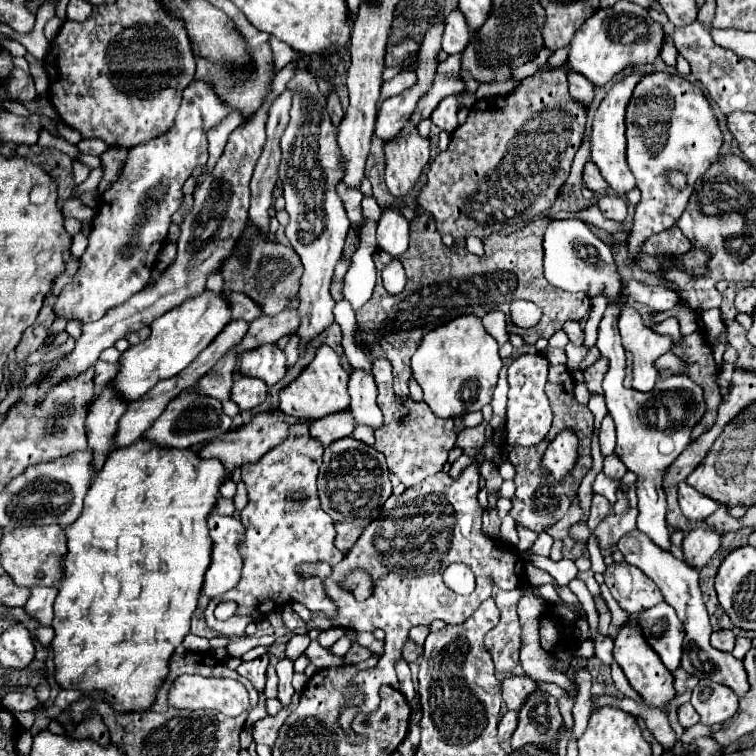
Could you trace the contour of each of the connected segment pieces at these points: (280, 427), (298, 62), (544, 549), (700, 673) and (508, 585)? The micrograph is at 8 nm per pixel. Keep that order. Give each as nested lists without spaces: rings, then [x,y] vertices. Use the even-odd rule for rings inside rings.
[[[269,409],[269,411],[259,411],[253,415],[251,423],[239,427],[237,431],[229,431],[225,433],[223,437],[219,437],[217,441],[205,445],[199,455],[201,457],[217,457],[225,463],[225,469],[227,469],[227,477],[231,477],[231,471],[237,467],[237,465],[243,465],[243,463],[253,463],[253,461],[259,461],[267,451],[271,451],[273,447],[277,447],[281,441],[287,439],[289,435],[289,423],[285,421],[287,415],[281,411],[281,409]]]
[[[299,53],[299,59],[293,59],[289,65],[285,65],[273,79],[269,99],[257,109],[257,113],[251,119],[247,119],[241,127],[237,127],[229,135],[225,151],[219,157],[215,169],[211,171],[207,181],[195,189],[195,205],[181,225],[181,237],[177,243],[177,259],[173,261],[173,265],[167,271],[163,271],[163,275],[159,277],[157,283],[145,287],[141,293],[135,293],[129,301],[125,301],[125,305],[117,305],[117,307],[109,309],[109,313],[105,313],[105,317],[101,321],[83,325],[83,335],[77,339],[77,347],[73,349],[73,353],[61,361],[61,367],[53,369],[53,373],[47,381],[43,381],[41,399],[45,397],[49,385],[53,385],[65,377],[75,377],[77,373],[87,371],[99,359],[103,349],[113,347],[115,341],[119,341],[127,333],[141,329],[145,325],[151,325],[165,311],[181,305],[185,299],[195,297],[205,289],[207,275],[211,271],[217,271],[217,265],[221,265],[221,257],[225,257],[225,253],[229,253],[229,245],[233,245],[233,241],[237,241],[237,233],[241,233],[241,225],[245,225],[245,221],[247,221],[249,181],[251,181],[253,169],[257,165],[257,159],[265,147],[265,139],[267,139],[265,123],[267,123],[269,107],[277,99],[277,95],[281,95],[285,91],[287,83],[301,69],[309,69],[309,63],[311,63],[311,57],[305,53]]]
[[[546,532],[538,534],[538,538],[530,549],[522,553],[522,557],[526,560],[526,555],[534,553],[543,557],[549,557],[550,550],[554,543],[554,539]]]
[[[621,539],[617,543],[617,549],[623,553],[625,561],[631,565],[637,565],[649,579],[655,581],[655,585],[661,589],[665,601],[677,611],[677,617],[681,619],[685,627],[685,639],[683,639],[683,657],[681,657],[681,669],[685,669],[689,675],[697,679],[707,679],[715,683],[723,683],[731,687],[737,697],[743,697],[749,689],[747,683],[747,673],[743,669],[743,661],[735,659],[731,653],[723,653],[709,643],[709,635],[713,633],[709,615],[705,609],[705,603],[701,599],[701,589],[699,589],[699,573],[697,569],[685,565],[681,559],[673,557],[671,553],[665,553],[663,549],[657,549],[653,541],[647,539]]]
[[[471,463],[461,471],[457,479],[453,479],[447,471],[441,471],[415,487],[405,489],[403,495],[391,495],[387,505],[381,509],[379,517],[373,519],[363,535],[357,539],[353,549],[345,555],[345,559],[333,567],[329,579],[323,579],[325,591],[333,601],[337,601],[339,615],[333,621],[339,627],[353,631],[373,631],[383,629],[385,635],[385,655],[371,669],[357,671],[353,675],[353,685],[363,693],[363,703],[355,709],[349,705],[339,715],[339,727],[345,737],[361,745],[367,735],[359,735],[351,729],[351,723],[357,713],[375,713],[379,705],[379,687],[391,685],[399,689],[399,681],[395,675],[395,663],[403,659],[403,645],[409,641],[409,629],[419,623],[431,623],[435,619],[443,619],[453,625],[465,621],[485,599],[491,597],[491,587],[497,583],[501,589],[513,591],[495,591],[493,601],[501,611],[499,623],[487,633],[485,645],[495,661],[497,671],[511,671],[517,665],[519,647],[521,647],[521,627],[517,614],[517,601],[521,591],[517,589],[523,581],[523,559],[515,551],[515,547],[485,537],[481,531],[481,515],[483,509],[477,501],[479,493],[479,465]],[[451,563],[465,563],[471,567],[477,579],[477,587],[473,595],[457,595],[445,585],[441,575]],[[363,569],[369,573],[373,581],[373,595],[361,603],[343,587],[343,581],[351,571]]]

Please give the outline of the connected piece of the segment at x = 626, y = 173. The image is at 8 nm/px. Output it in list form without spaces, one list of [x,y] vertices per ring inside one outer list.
[[[631,73],[627,77],[623,77],[621,81],[613,83],[613,87],[609,89],[609,93],[605,95],[605,99],[601,101],[595,119],[593,119],[593,145],[591,145],[591,159],[597,163],[597,167],[601,169],[603,177],[607,179],[609,187],[623,197],[627,191],[631,191],[635,187],[635,177],[627,167],[627,159],[625,159],[625,109],[631,101],[633,89],[637,87],[637,83],[641,81],[643,73]]]

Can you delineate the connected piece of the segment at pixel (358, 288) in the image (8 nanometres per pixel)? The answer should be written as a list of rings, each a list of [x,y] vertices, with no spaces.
[[[367,221],[361,231],[361,245],[351,259],[351,267],[343,279],[343,299],[351,303],[353,311],[359,311],[373,293],[375,287],[375,263],[373,253],[377,251],[375,243],[375,221]]]

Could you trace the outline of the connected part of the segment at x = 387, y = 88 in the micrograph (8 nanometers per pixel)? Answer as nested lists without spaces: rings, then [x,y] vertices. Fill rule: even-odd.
[[[415,71],[395,75],[391,81],[383,83],[383,87],[381,87],[381,97],[379,97],[379,105],[381,105],[385,99],[389,99],[389,97],[393,97],[393,95],[399,95],[401,91],[409,89],[413,83],[415,83]]]

